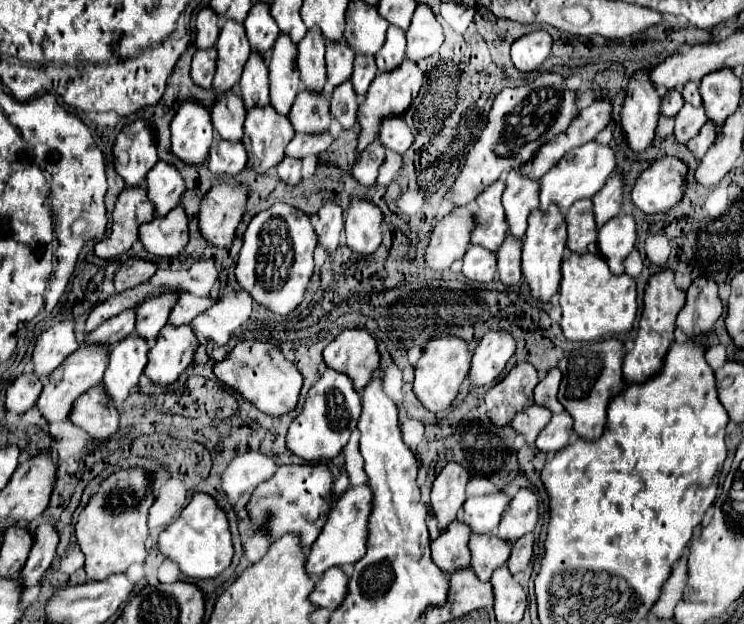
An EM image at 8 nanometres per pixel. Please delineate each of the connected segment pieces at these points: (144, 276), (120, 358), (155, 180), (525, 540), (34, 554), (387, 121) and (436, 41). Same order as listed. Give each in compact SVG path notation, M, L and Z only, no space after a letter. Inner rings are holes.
M129 257L121 263L121 269L115 273L115 291L121 293L125 289L147 283L155 271L157 271L157 263Z
M133 333L111 349L109 367L103 377L103 387L113 401L121 403L129 395L129 389L137 385L139 375L145 371L149 343L141 335Z
M157 161L157 165L147 175L147 193L157 209L157 215L165 215L181 203L185 181L181 179L177 167L165 161Z
M529 533L529 535L523 535L521 539L517 539L513 543L513 551L511 551L511 557L507 561L507 567L513 575L525 571L533 559L533 545L535 545L535 535Z
M43 513L41 525L35 531L35 543L31 547L29 559L21 571L23 575L23 587L29 589L33 585L39 583L41 575L45 573L45 569L53 563L55 553L57 553L57 545L59 545L59 533L57 533L57 519L53 519L51 515Z
M385 117L381 121L379 139L387 149L393 149L403 155L413 143L413 133L403 121L403 117Z
M425 3L417 5L407 29L407 59L415 63L427 59L443 45L443 41L443 27L437 21L433 9Z

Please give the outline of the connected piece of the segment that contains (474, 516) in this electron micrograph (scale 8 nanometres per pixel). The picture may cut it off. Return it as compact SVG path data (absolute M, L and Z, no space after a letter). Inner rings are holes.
M503 491L483 497L469 497L463 505L463 521L473 533L495 533L511 499L513 497Z

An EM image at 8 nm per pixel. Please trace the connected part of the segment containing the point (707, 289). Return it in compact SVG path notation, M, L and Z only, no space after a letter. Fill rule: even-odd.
M699 277L687 289L687 303L677 317L677 327L689 337L707 333L721 315L721 301L717 295L717 283L707 277Z

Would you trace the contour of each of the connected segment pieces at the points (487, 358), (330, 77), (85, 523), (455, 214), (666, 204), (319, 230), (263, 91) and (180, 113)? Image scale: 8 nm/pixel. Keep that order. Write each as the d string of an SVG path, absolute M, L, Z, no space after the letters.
M487 331L479 341L471 361L471 383L491 383L515 353L515 339L509 331Z
M345 41L327 43L325 59L327 59L327 83L331 87L337 87L351 77L355 51Z
M129 467L111 473L101 481L97 493L89 499L75 525L77 543L85 555L85 571L93 581L103 581L111 573L125 573L133 563L143 563L147 557L145 541L149 537L149 507L153 497L145 497L151 487L143 467Z
M457 207L449 215L445 215L431 233L431 241L427 247L427 267L431 269L447 269L453 261L461 259L469 249L469 235L473 233L473 213L467 207Z
M661 157L645 169L633 191L631 199L643 213L663 213L675 207L683 195L683 183L689 167L677 157Z
M325 203L317 215L319 215L319 221L315 225L315 233L319 235L319 243L327 251L331 251L341 243L343 209L337 203Z
M249 55L239 87L247 109L269 103L269 67L261 55Z
M189 97L177 109L171 123L173 153L189 165L199 165L207 159L209 147L213 143L213 123L209 109Z

